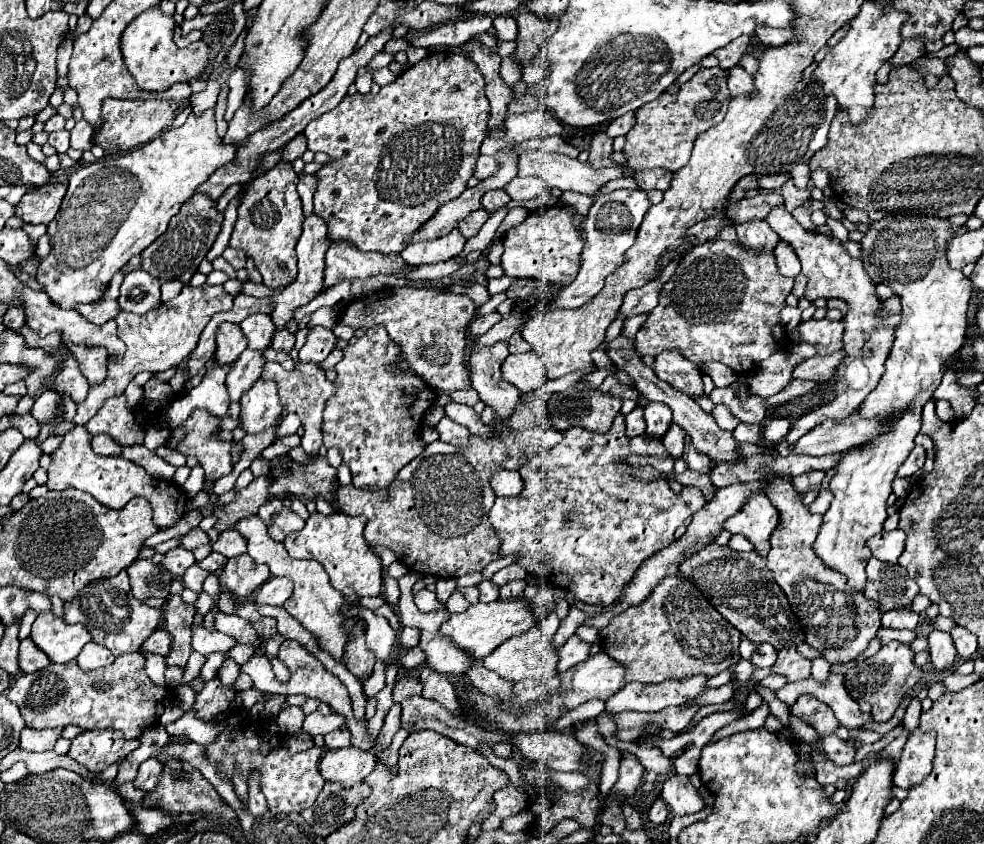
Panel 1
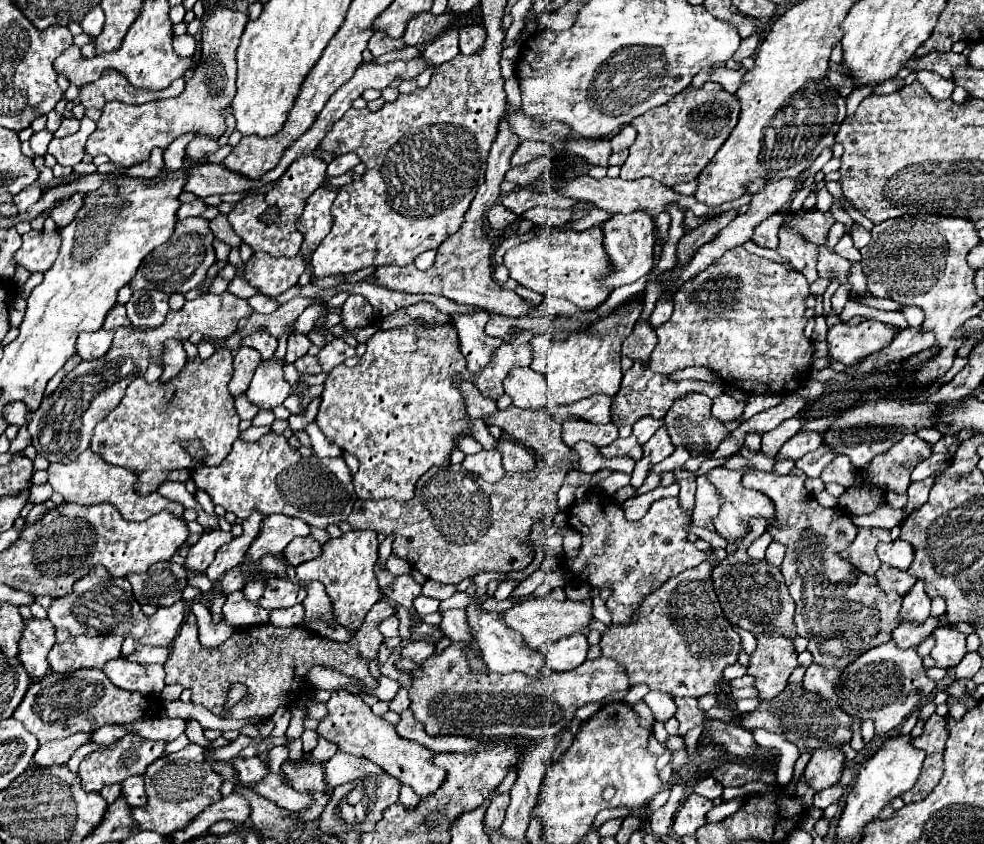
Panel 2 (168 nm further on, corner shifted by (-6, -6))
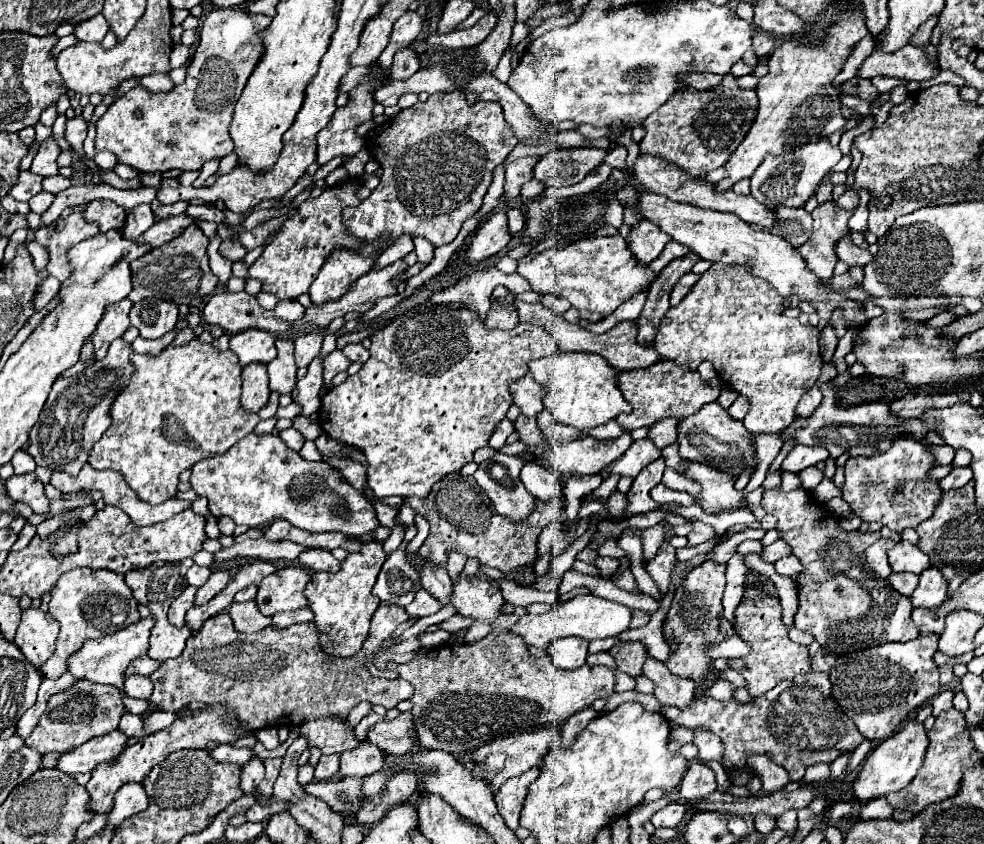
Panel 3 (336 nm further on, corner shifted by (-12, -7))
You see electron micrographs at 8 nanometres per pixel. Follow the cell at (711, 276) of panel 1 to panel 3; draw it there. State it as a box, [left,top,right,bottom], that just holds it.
[654,262,822,434]

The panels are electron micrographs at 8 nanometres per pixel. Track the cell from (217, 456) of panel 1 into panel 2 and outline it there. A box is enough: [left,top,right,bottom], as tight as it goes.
[90,349,240,495]

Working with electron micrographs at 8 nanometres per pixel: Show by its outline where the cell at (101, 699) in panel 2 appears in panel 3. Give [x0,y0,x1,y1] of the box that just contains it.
[26,680,126,754]

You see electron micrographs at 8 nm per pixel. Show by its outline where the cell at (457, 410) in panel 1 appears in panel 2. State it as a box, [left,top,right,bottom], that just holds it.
[498,437,536,473]

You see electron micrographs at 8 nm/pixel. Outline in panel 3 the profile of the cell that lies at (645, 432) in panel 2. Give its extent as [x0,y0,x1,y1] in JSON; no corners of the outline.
[648,418,678,448]

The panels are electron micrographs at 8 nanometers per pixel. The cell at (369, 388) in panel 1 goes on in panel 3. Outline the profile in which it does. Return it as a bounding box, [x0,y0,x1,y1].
[318,306,560,498]

